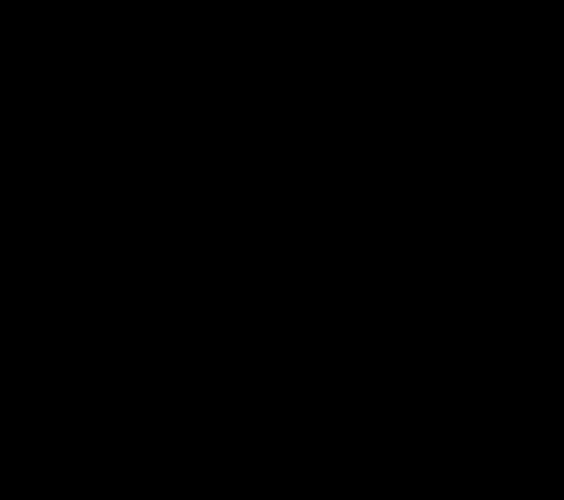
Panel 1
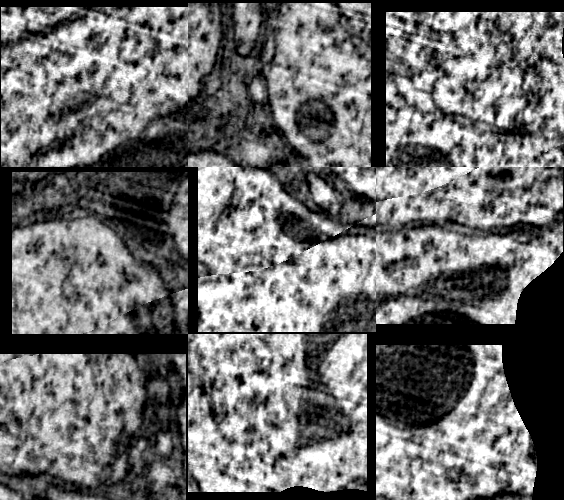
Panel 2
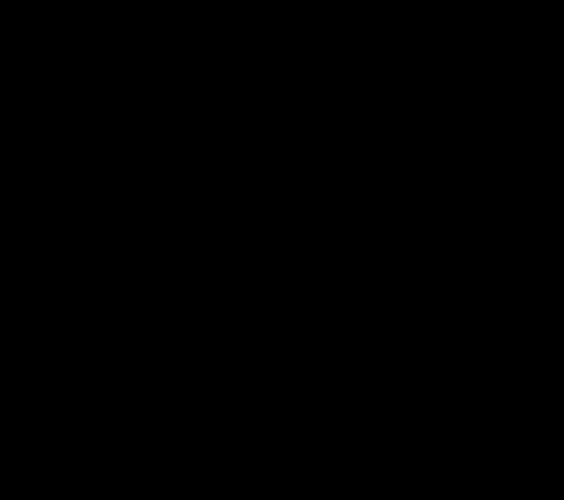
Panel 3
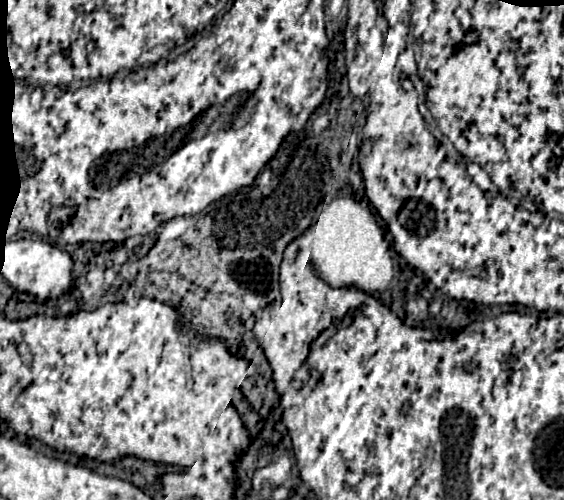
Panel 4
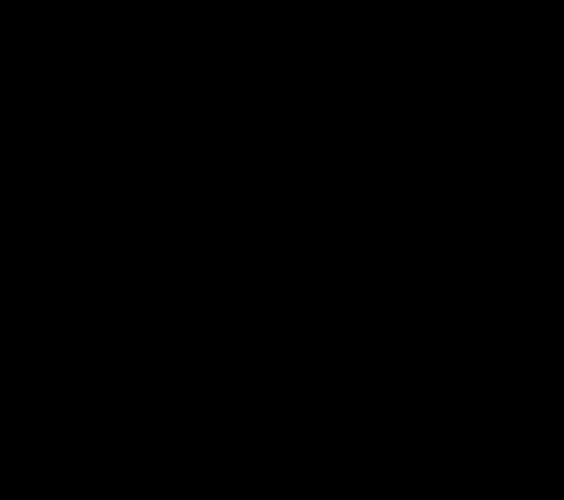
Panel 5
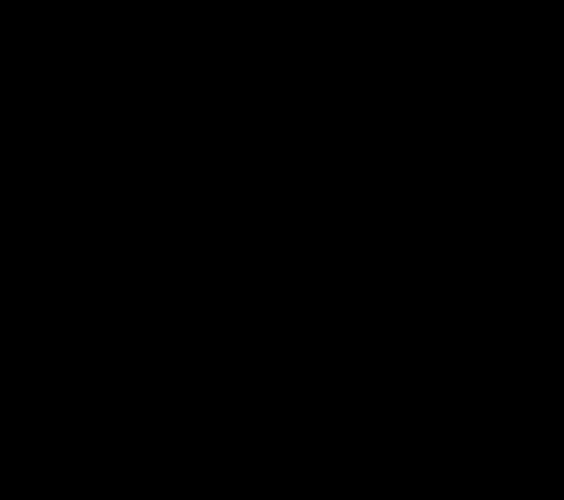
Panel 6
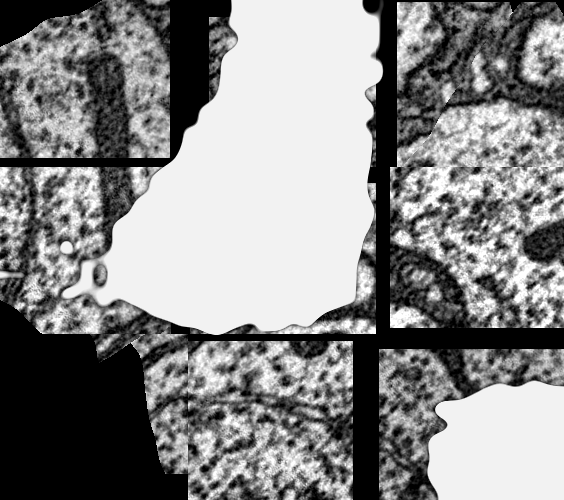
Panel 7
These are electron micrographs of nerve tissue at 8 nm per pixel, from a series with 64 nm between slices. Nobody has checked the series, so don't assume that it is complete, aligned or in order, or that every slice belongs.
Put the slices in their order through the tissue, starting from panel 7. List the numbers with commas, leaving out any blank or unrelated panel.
7, 4, 2

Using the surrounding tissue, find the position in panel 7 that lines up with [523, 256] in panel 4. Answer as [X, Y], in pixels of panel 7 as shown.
[421, 416]

